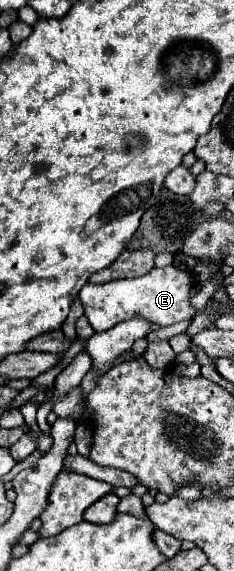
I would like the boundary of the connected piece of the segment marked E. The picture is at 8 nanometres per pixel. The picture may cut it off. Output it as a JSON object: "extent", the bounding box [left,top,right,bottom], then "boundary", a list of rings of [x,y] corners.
{"extent":[80,266,194,332],"boundary":[[[174,266],[152,268],[148,274],[140,278],[124,278],[106,284],[86,284],[80,290],[80,302],[84,306],[84,316],[88,318],[94,332],[106,332],[114,324],[128,320],[130,316],[148,316],[154,324],[170,326],[182,320],[190,320],[194,316],[194,308],[190,306],[190,288],[194,280],[190,272],[176,270]]]}

